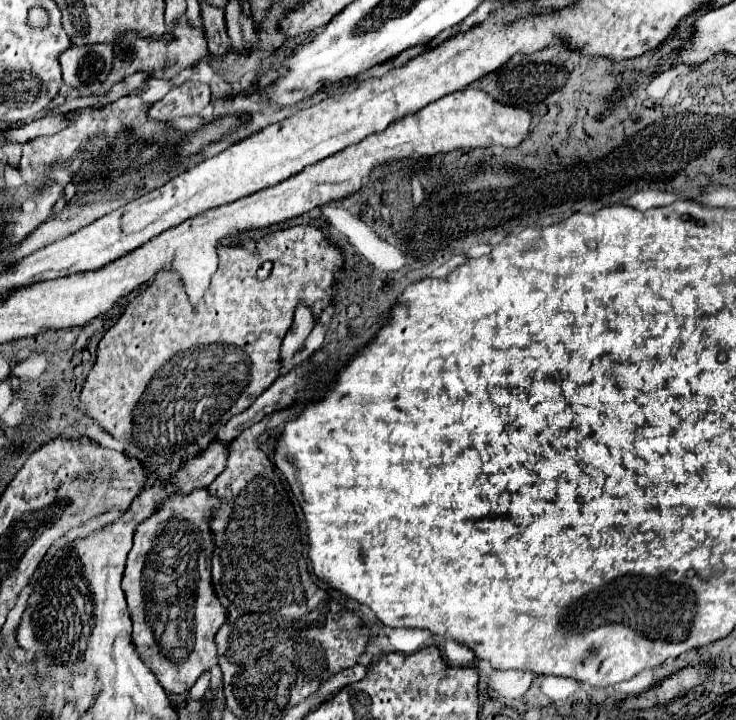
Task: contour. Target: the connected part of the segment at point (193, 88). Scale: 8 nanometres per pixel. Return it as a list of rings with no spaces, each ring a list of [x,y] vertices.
[[[185,81],[183,85],[173,87],[161,101],[153,103],[149,109],[149,117],[159,121],[171,121],[181,115],[201,115],[209,101],[211,95],[207,83]]]

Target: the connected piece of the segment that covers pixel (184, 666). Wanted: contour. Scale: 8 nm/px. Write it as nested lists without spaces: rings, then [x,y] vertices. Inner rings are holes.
[[[207,487],[193,489],[191,493],[173,491],[163,499],[159,509],[137,525],[133,537],[133,549],[127,557],[123,573],[123,591],[133,621],[133,645],[141,661],[157,675],[161,687],[167,693],[187,693],[197,677],[217,665],[215,635],[225,623],[225,609],[215,599],[213,579],[209,571],[209,559],[213,557],[213,533],[211,533],[211,511],[219,507],[219,497],[211,495]]]

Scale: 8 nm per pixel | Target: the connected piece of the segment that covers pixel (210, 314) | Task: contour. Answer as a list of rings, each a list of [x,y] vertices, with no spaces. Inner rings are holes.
[[[293,225],[273,231],[251,249],[221,245],[217,247],[217,255],[219,267],[199,309],[185,299],[181,279],[177,279],[173,271],[159,271],[155,281],[125,307],[121,319],[103,335],[97,363],[81,391],[79,411],[99,421],[103,431],[121,441],[125,455],[141,459],[141,463],[149,467],[145,489],[155,483],[171,483],[177,471],[209,447],[213,435],[227,423],[227,417],[245,411],[253,399],[279,377],[279,349],[291,327],[297,303],[309,303],[315,317],[319,317],[319,313],[331,305],[335,271],[341,269],[341,253],[311,225]],[[263,261],[273,261],[273,271],[265,281],[257,281],[255,271]]]

